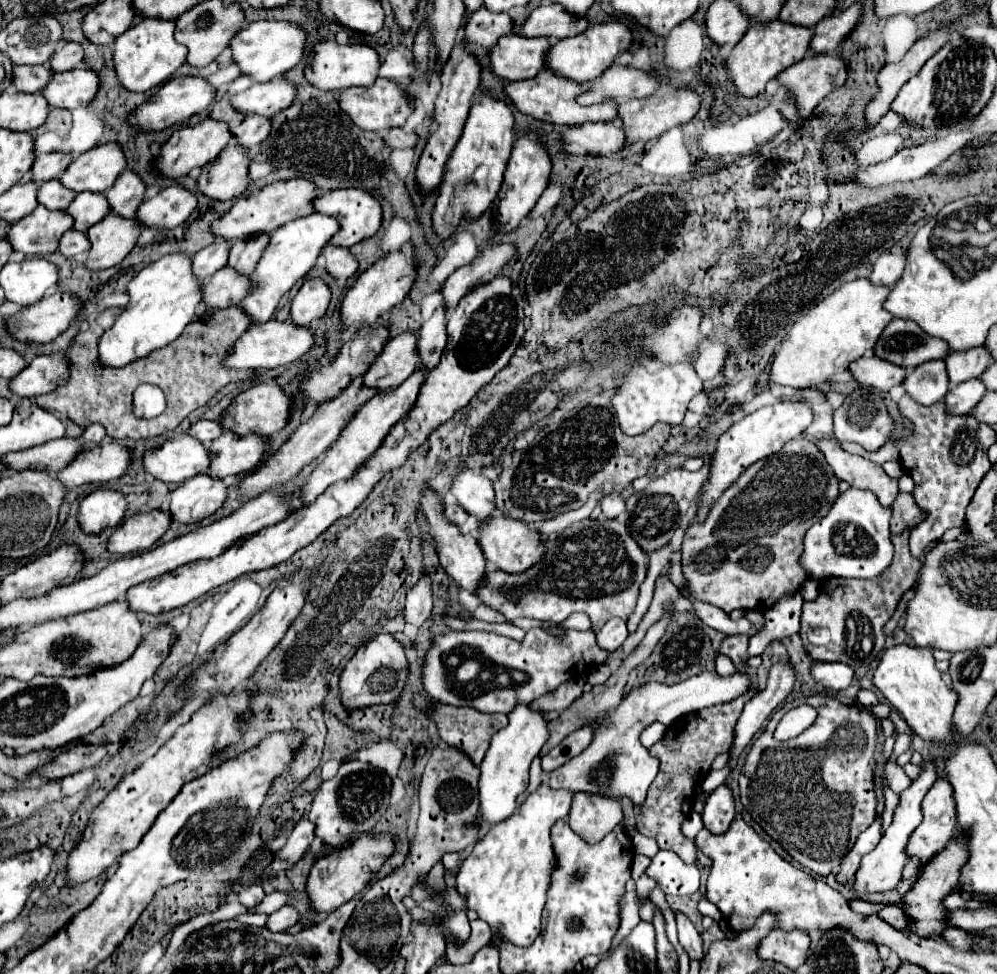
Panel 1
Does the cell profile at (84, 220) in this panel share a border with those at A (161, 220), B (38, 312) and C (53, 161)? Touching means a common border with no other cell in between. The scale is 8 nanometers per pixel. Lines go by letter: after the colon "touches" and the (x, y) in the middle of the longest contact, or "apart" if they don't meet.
A: apart
B: apart
C: apart

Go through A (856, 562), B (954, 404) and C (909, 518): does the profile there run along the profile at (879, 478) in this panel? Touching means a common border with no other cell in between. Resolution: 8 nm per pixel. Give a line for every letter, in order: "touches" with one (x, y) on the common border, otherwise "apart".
A: touches (874, 494)
B: apart
C: touches (895, 500)

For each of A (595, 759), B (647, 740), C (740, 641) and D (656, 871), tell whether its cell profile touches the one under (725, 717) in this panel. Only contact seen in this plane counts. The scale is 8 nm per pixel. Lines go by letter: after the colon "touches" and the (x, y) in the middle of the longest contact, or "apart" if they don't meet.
A: touches (707, 707)
B: touches (660, 739)
C: apart
D: touches (677, 855)

